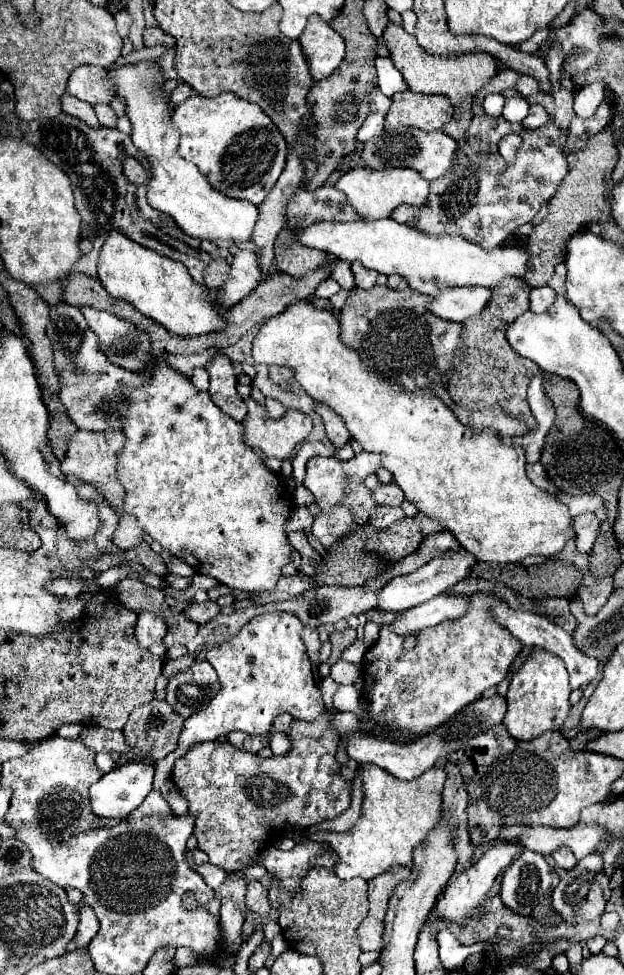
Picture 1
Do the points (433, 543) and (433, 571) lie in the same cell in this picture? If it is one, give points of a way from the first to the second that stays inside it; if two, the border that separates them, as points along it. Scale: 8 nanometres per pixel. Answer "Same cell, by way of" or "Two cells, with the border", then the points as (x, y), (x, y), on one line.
Two cells, with the border (379, 591), (392, 578), (410, 574), (410, 572), (419, 570), (424, 564), (431, 562), (438, 556), (463, 549)

